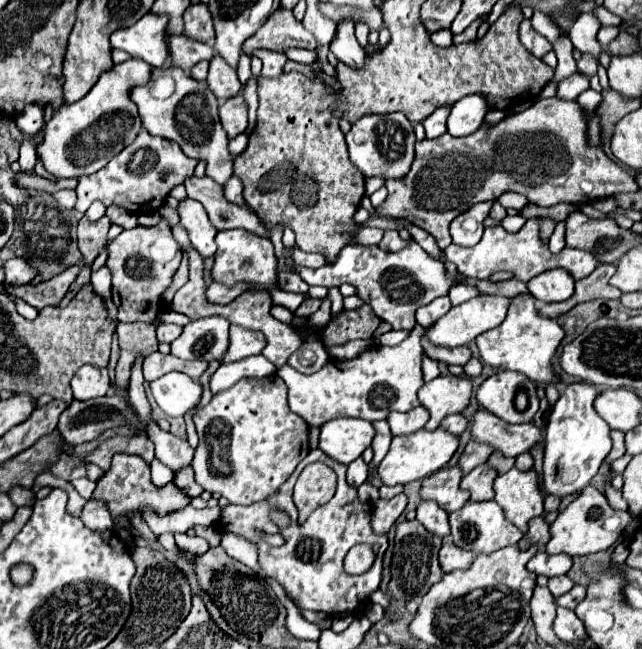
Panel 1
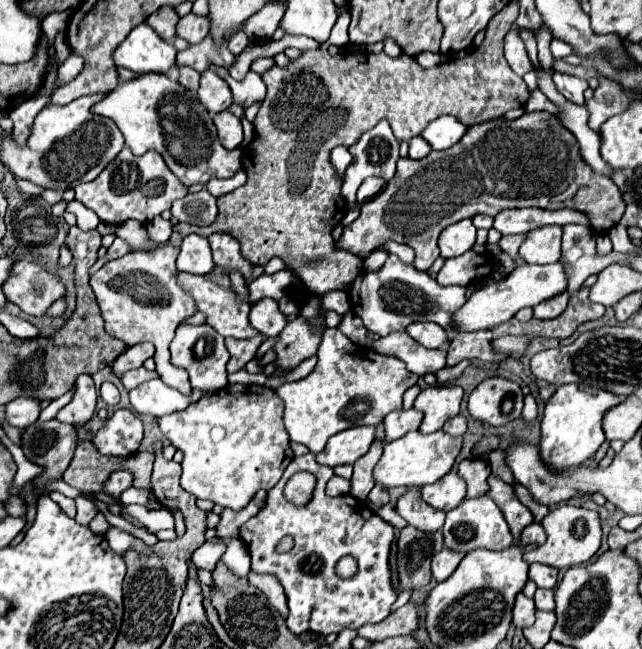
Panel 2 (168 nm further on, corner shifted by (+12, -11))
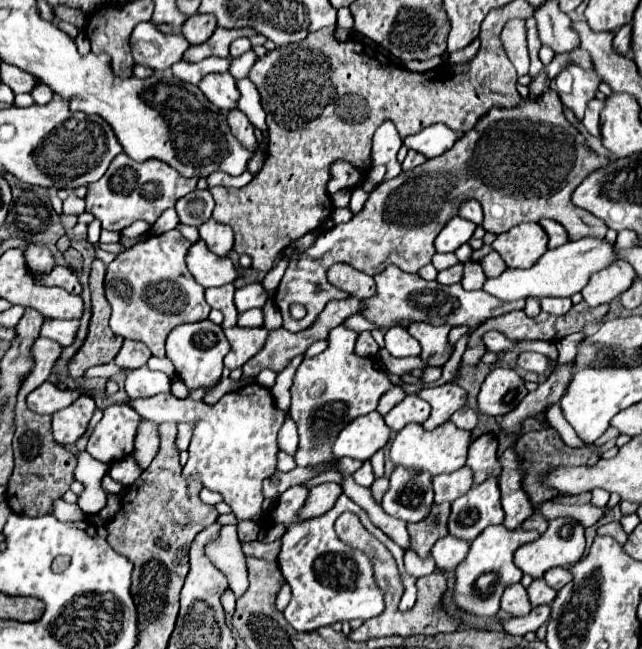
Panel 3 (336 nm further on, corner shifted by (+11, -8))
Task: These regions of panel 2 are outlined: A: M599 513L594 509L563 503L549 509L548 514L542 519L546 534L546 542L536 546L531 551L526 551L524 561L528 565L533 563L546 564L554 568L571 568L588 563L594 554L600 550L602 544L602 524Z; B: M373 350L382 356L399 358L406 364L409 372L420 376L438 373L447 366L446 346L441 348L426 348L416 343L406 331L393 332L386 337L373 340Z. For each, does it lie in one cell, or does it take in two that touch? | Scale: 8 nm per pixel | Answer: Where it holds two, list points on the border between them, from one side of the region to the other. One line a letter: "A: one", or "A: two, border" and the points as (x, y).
A: one
B: one

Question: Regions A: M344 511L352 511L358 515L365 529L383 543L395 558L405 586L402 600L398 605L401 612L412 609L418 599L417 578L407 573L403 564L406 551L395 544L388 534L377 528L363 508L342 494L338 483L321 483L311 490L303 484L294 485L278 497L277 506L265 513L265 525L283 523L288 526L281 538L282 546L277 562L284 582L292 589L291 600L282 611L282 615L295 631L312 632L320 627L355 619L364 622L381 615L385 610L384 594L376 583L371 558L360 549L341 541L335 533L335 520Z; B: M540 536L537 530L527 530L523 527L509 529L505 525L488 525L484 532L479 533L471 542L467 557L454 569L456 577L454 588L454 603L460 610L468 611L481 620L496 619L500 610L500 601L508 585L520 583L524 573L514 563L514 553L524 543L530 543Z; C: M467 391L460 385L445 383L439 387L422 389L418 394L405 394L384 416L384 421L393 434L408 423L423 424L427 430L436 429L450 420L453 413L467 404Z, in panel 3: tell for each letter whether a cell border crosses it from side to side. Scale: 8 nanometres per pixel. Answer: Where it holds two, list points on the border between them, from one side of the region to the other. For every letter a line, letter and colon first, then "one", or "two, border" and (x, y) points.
A: two, border (308, 490), (296, 512), (295, 516), (299, 520), (313, 518), (328, 510), (341, 493)
B: one
C: two, border (417, 396), (420, 396), (430, 407), (430, 412), (423, 423)

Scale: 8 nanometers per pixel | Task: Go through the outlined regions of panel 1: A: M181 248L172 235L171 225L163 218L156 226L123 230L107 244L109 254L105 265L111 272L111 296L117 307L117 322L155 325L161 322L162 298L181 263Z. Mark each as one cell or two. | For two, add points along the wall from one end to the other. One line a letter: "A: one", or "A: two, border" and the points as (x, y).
A: one

